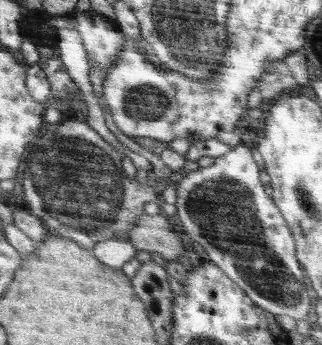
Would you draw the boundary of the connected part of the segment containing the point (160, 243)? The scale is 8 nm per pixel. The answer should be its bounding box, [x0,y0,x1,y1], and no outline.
[128,212,186,261]

